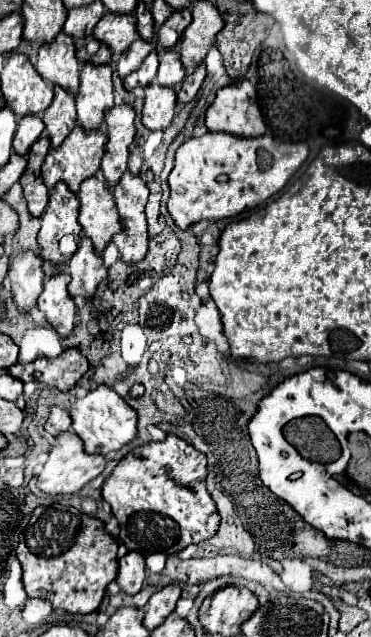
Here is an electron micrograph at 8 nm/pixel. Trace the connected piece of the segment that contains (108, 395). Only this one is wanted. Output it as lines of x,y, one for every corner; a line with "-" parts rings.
100,384
96,390
90,390
84,398
78,398
70,408
72,430
82,438
84,450
88,454
108,454
112,450
120,450
124,444
136,438
136,422
138,414
130,408
110,386

